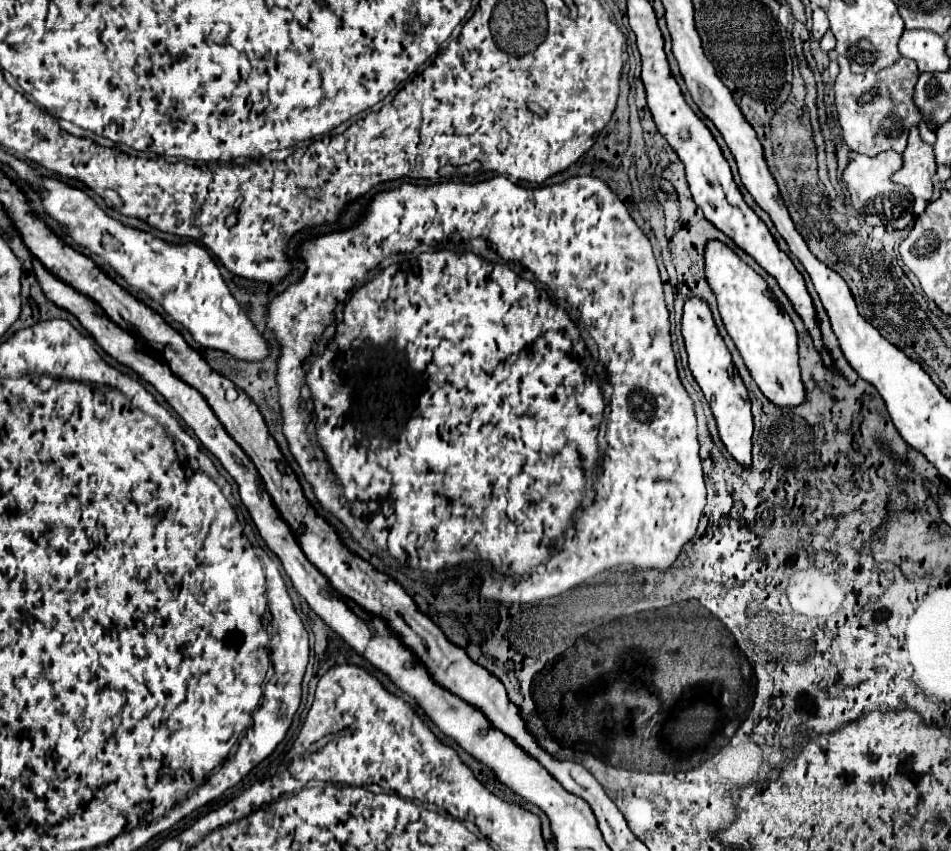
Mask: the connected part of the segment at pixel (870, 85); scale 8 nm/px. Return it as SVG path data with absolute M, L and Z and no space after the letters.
M839 56L837 64L841 68L835 78L835 108L839 116L839 126L843 132L843 142L857 154L877 156L883 150L903 152L907 146L907 134L917 122L907 122L911 116L919 116L913 104L913 86L917 80L917 64L909 58L899 58L891 68L881 72L853 74L849 62Z

